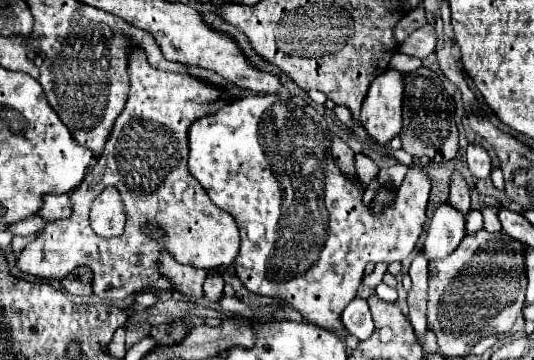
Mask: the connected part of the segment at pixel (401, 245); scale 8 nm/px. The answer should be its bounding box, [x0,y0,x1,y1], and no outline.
[189,94,431,342]

